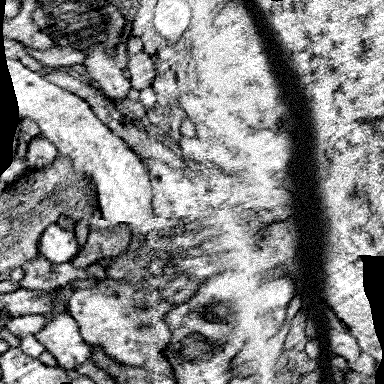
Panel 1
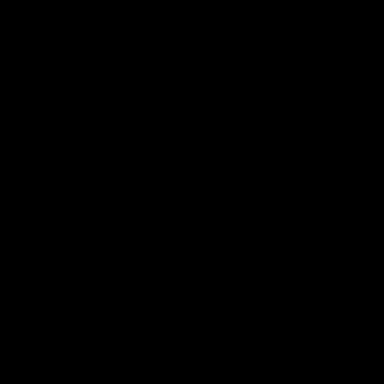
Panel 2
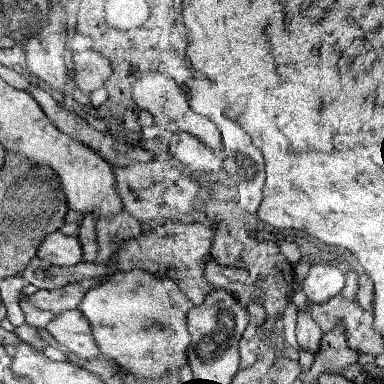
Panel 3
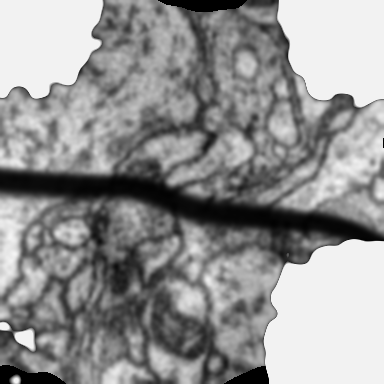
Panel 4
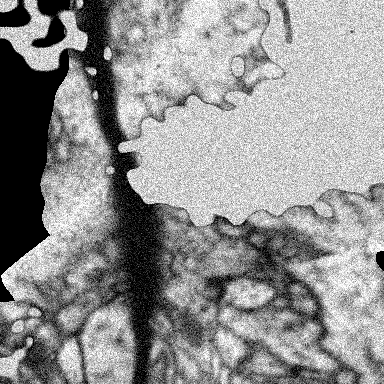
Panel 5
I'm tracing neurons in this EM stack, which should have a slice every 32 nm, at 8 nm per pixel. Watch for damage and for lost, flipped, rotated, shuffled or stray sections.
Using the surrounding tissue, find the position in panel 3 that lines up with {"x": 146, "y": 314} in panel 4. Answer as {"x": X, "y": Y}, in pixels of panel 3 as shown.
{"x": 242, "y": 326}

